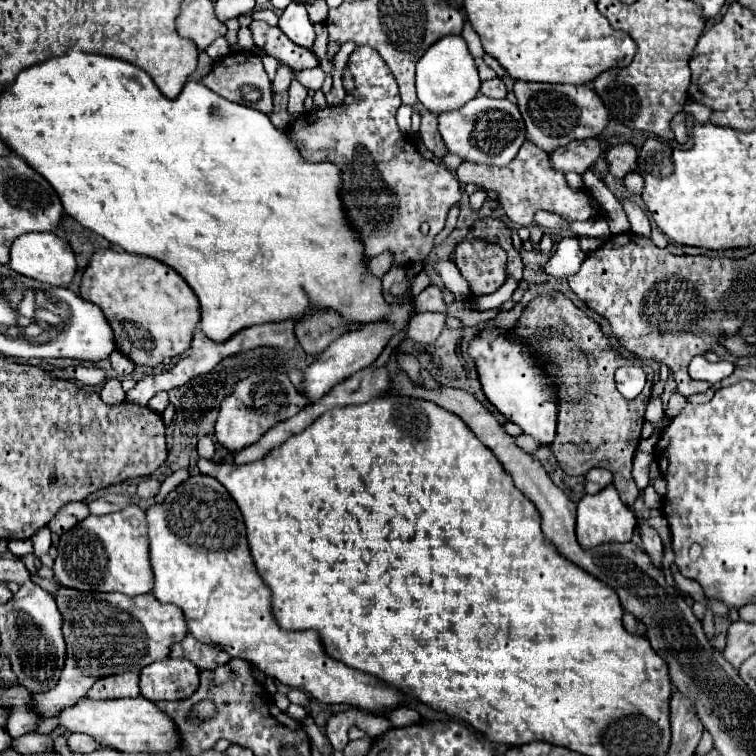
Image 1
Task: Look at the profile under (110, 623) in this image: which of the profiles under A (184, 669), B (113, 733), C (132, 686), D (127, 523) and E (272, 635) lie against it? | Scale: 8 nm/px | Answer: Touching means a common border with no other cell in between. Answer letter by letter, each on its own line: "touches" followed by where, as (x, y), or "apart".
A: touches (152, 663)
B: touches (70, 705)
C: touches (109, 675)
D: touches (102, 591)
E: touches (174, 605)

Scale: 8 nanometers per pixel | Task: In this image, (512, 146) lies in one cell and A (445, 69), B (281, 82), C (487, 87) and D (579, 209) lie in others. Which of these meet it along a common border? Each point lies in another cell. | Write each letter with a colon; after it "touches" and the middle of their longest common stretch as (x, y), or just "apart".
A: touches (461, 105)
B: apart
C: touches (491, 97)
D: touches (496, 165)

